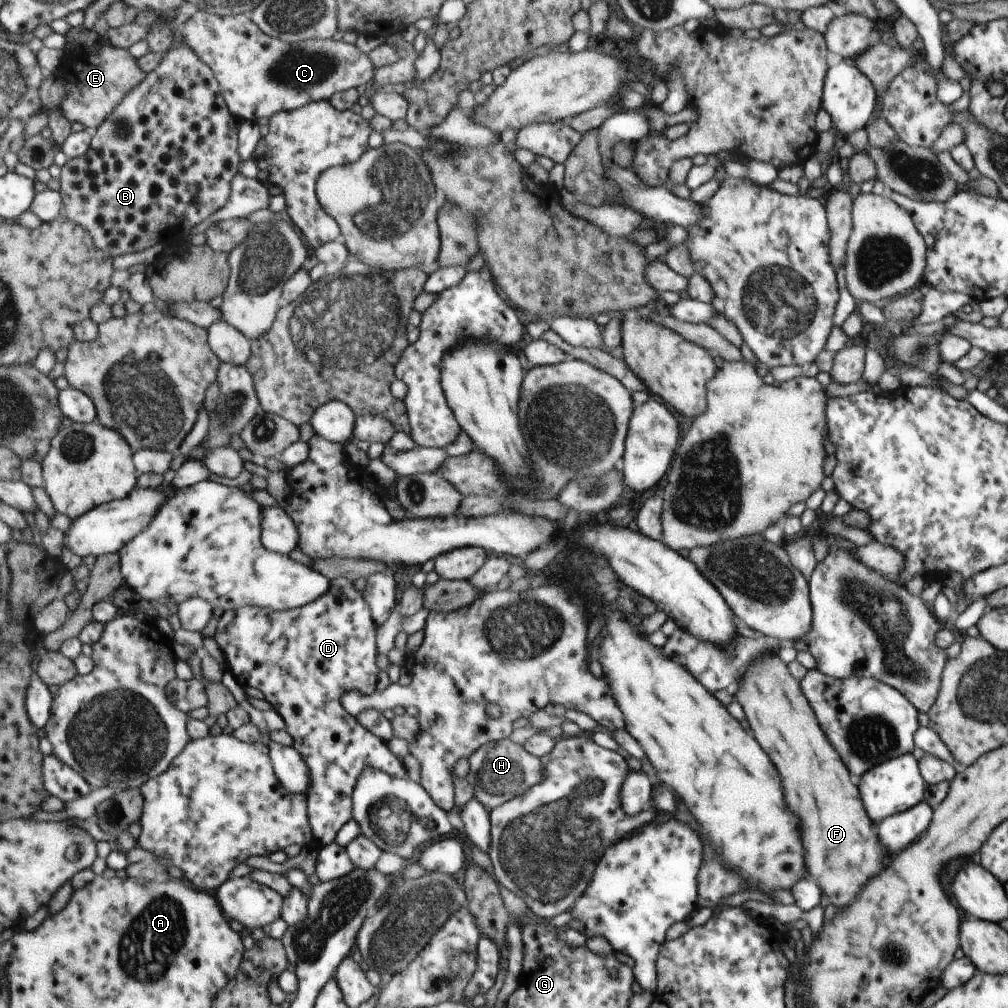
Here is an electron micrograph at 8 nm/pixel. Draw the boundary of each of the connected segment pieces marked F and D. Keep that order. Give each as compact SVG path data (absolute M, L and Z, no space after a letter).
M767 654L758 657L745 670L739 680L739 690L735 694L739 706L745 712L745 720L749 728L771 752L771 760L775 760L775 768L779 768L779 776L783 776L783 796L787 796L787 808L795 812L795 816L803 816L803 844L807 844L807 874L813 876L821 888L821 893L829 898L835 908L847 908L851 900L859 894L861 886L877 876L883 866L883 850L879 846L878 838L871 830L871 822L866 816L865 806L859 798L857 788L851 784L847 768L841 764L837 752L829 746L827 738L817 726L817 720L801 694L798 682L790 676L786 665L780 661L777 654Z
M337 577L332 580L332 589L327 595L305 607L275 611L247 606L224 611L214 638L226 657L228 670L241 686L261 691L264 699L286 721L286 730L294 737L294 748L302 754L311 772L312 784L307 796L315 841L322 846L336 843L338 833L351 820L352 792L364 770L378 769L391 777L405 778L405 770L397 757L377 736L358 724L342 704L342 697L348 691L369 695L376 690L375 624L369 618L369 608L363 601L362 592L355 590L346 577Z

